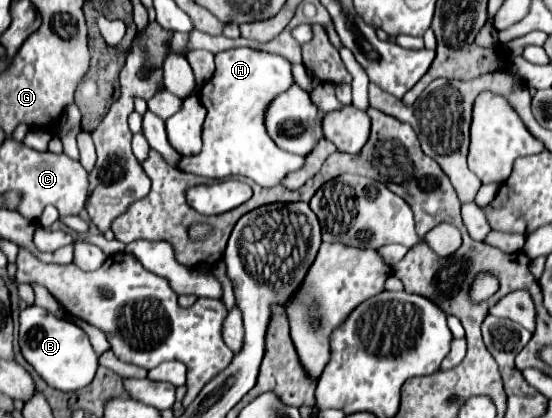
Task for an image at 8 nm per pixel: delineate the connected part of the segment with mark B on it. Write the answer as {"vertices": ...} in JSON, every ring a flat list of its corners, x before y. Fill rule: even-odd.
{"vertices":[[30,305,20,313,20,349,24,359,40,373,40,377,58,391,84,389,92,383,98,369,100,355,92,349,86,331,38,305]]}

